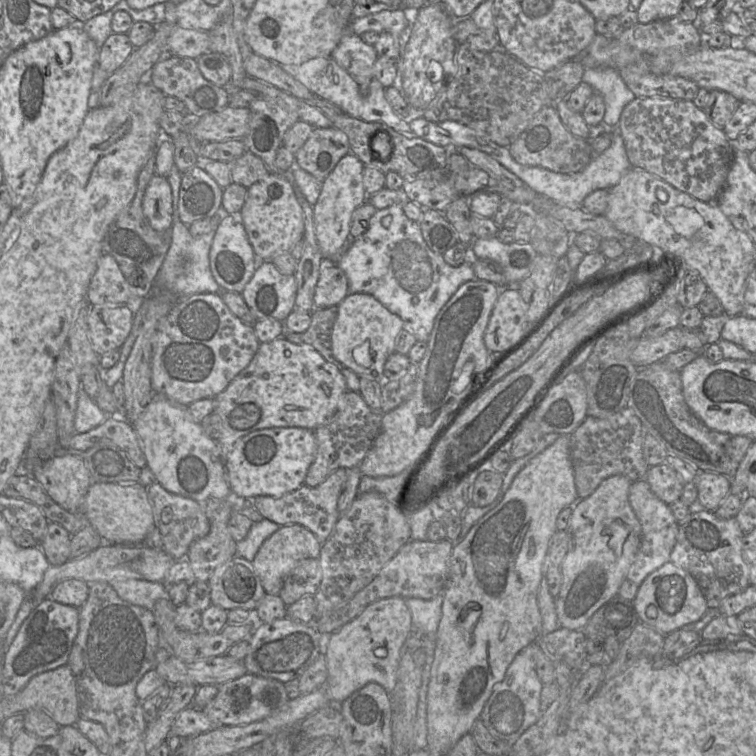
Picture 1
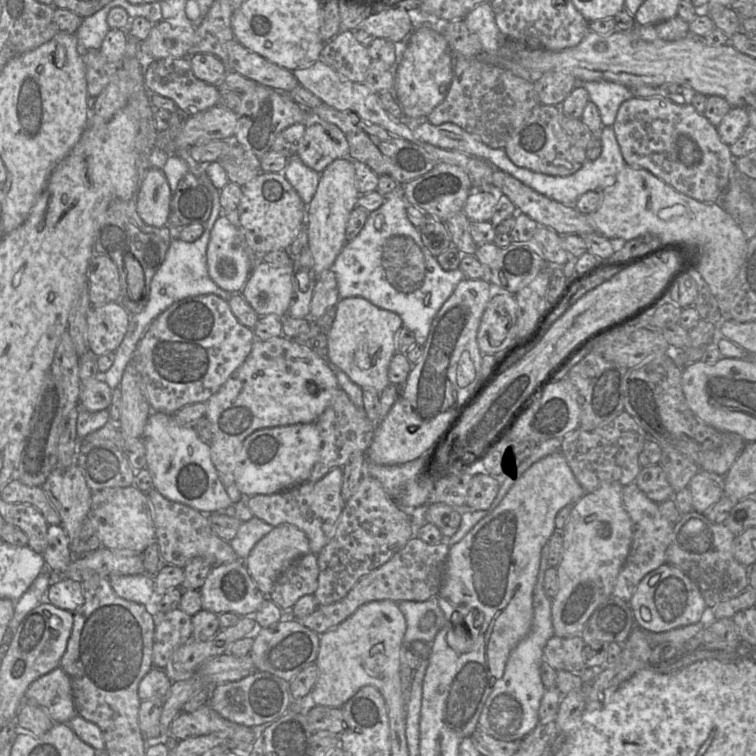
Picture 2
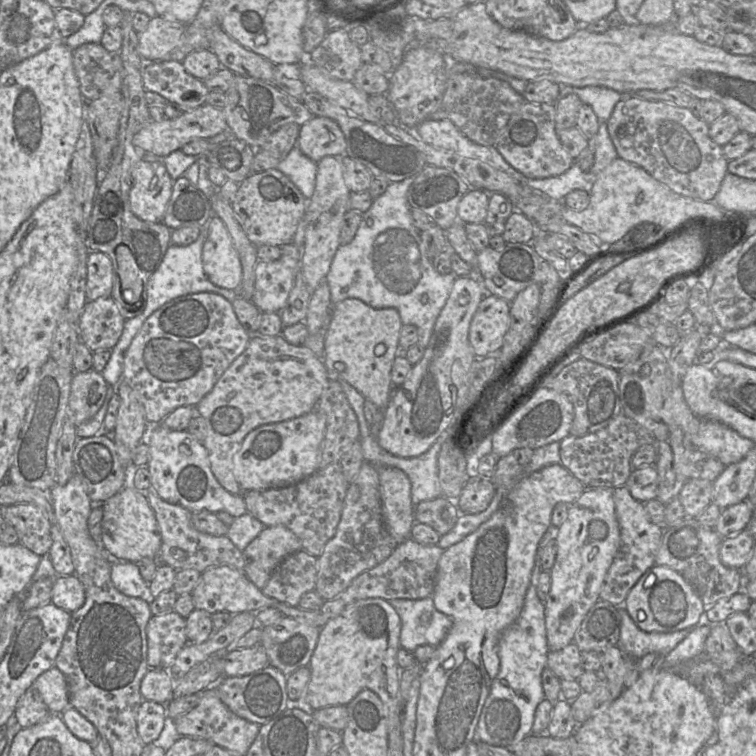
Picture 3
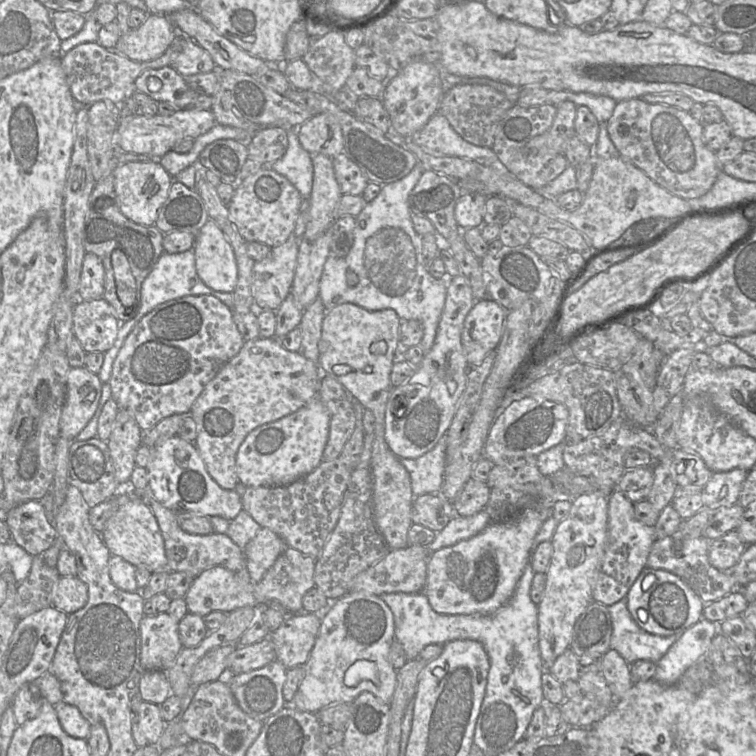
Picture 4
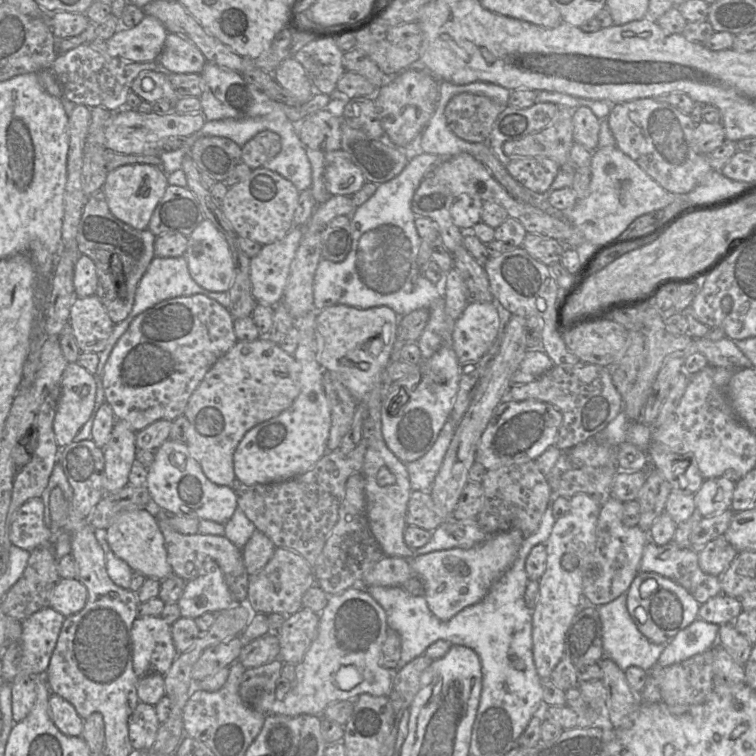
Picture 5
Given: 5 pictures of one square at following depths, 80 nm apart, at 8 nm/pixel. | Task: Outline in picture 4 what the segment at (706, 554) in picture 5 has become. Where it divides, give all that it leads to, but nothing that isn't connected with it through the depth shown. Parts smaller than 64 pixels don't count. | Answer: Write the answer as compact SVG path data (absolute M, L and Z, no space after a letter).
M731 531L721 538L711 541L708 560L718 570L729 572L740 560L747 544L738 532Z

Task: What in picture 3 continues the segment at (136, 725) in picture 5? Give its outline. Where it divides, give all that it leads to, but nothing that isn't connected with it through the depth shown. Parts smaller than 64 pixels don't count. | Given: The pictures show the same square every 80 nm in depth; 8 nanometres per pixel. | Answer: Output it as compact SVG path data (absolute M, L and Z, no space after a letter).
M143 701L137 715L137 731L145 745L159 738L170 719L166 705L154 701Z

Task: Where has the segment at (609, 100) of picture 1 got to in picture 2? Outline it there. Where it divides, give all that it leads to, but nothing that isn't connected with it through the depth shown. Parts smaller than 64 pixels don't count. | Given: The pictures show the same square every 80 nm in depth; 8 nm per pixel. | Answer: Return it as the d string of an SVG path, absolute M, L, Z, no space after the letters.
M610 81L579 82L598 108L603 126L613 126L620 105L633 98L627 86Z

